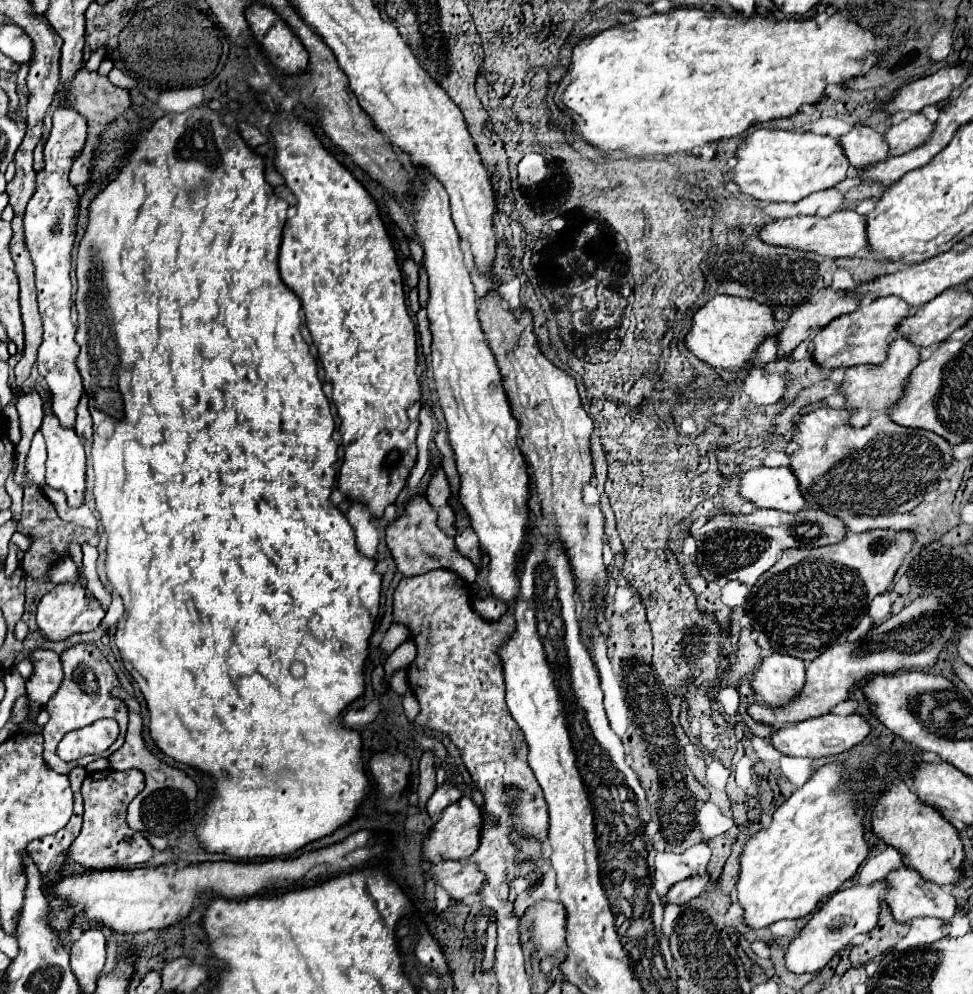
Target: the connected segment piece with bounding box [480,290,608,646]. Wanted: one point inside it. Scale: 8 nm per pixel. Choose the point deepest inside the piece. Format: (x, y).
(553, 430)

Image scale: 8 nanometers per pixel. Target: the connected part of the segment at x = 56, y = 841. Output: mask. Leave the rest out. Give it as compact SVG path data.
M82 766L74 768L70 774L70 784L74 790L74 814L70 818L70 822L52 836L44 836L34 840L32 844L28 844L28 854L32 856L32 860L36 862L40 874L42 874L42 884L48 884L48 880L60 880L60 874L64 864L66 864L66 854L68 848L72 846L72 840L80 834L82 828L82 796L80 796L80 786L86 778L86 770Z

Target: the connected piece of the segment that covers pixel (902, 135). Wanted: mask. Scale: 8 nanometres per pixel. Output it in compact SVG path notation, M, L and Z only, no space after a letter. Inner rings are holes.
M912 114L900 124L892 126L884 134L884 142L888 144L890 156L900 156L924 144L924 140L932 134L932 130L934 130L934 124L928 122L924 114Z

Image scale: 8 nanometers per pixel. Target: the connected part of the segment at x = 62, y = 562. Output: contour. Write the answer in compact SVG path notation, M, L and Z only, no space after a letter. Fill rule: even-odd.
M64 556L60 560L56 560L56 564L52 564L50 568L50 574L48 574L48 580L52 584L62 584L66 580L76 580L76 564L72 562L70 556Z

